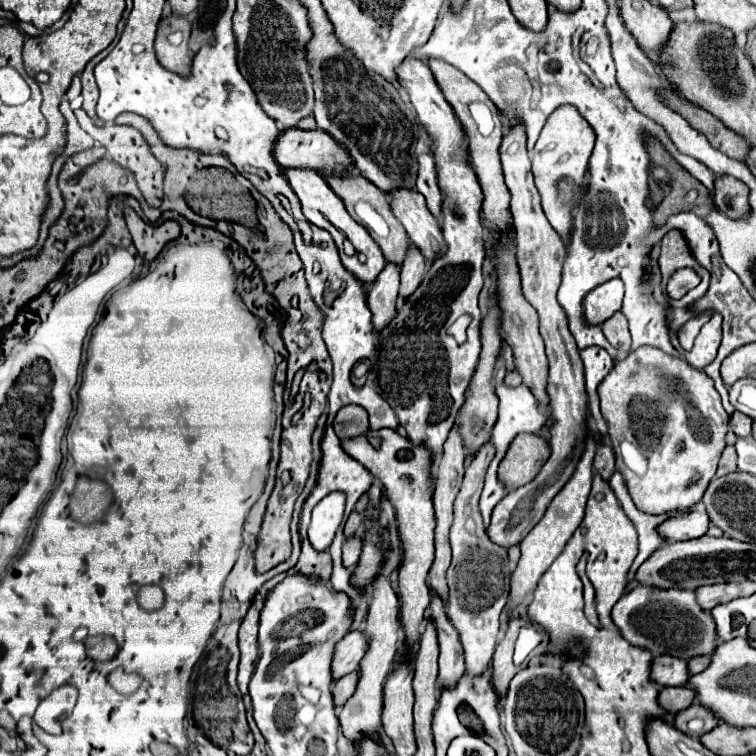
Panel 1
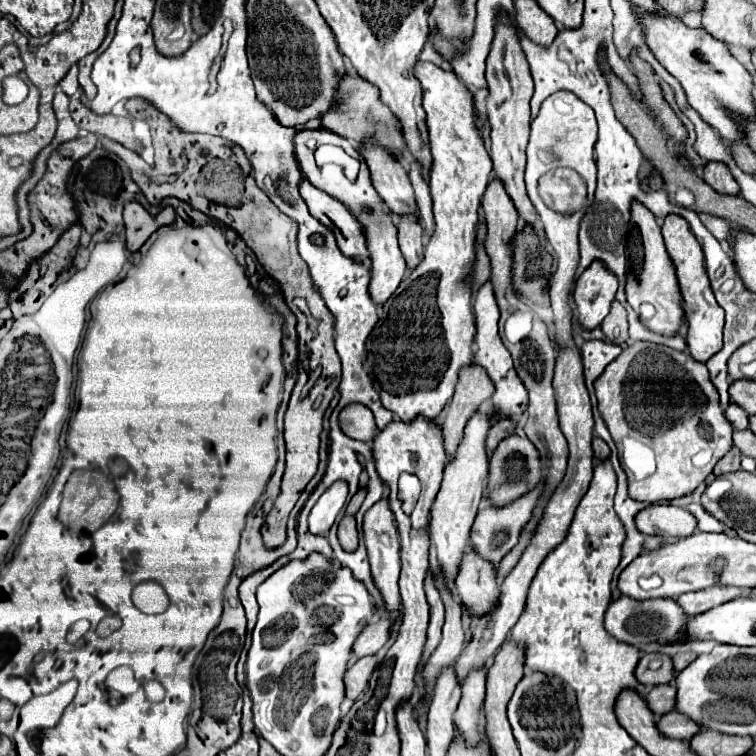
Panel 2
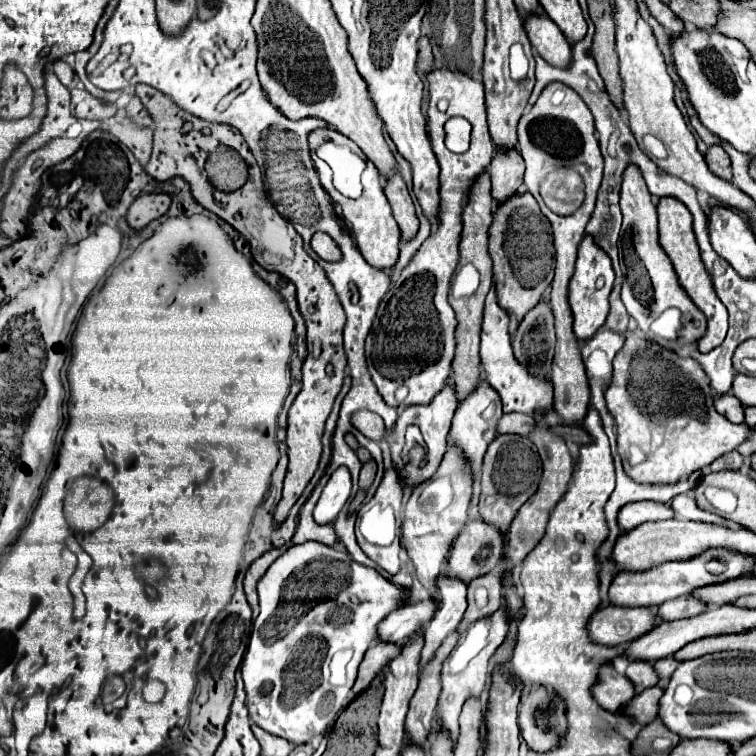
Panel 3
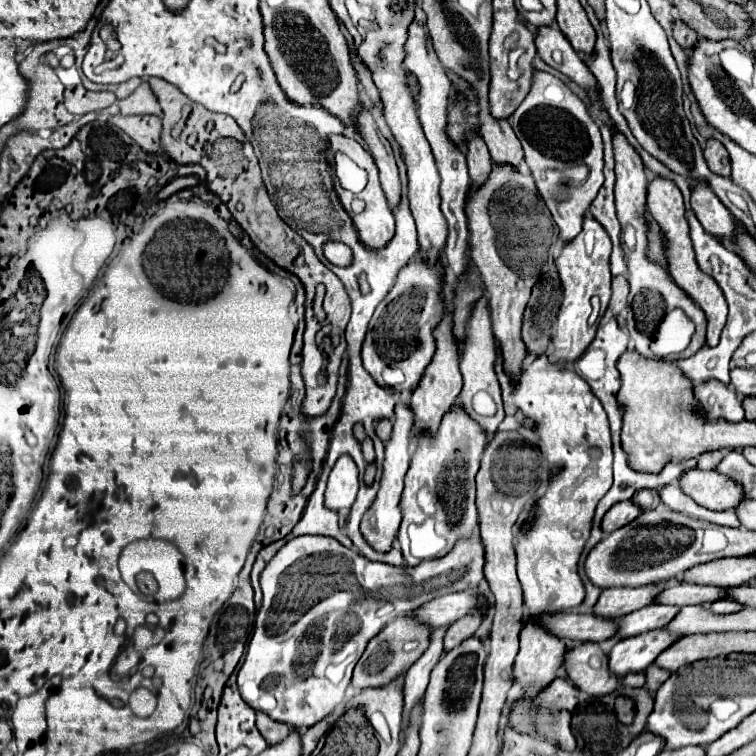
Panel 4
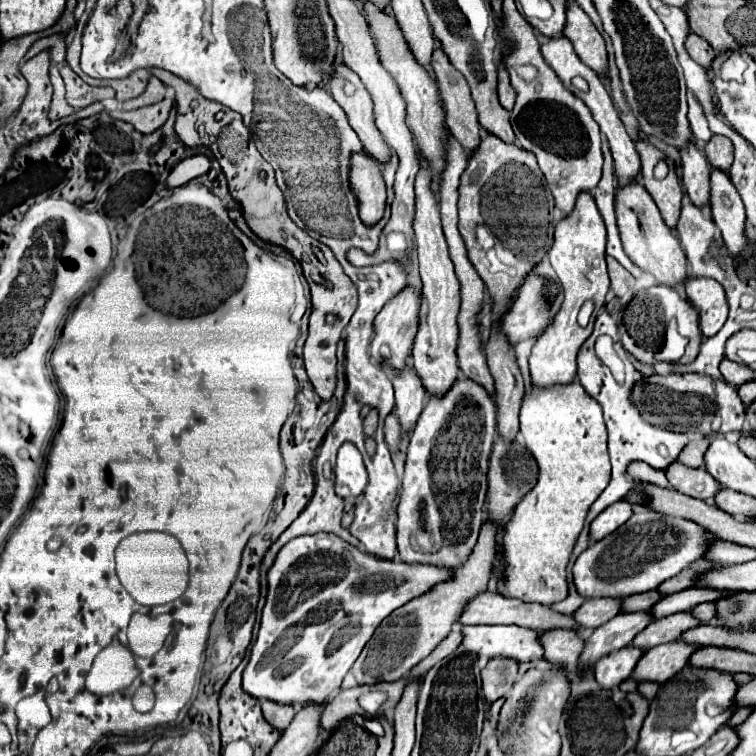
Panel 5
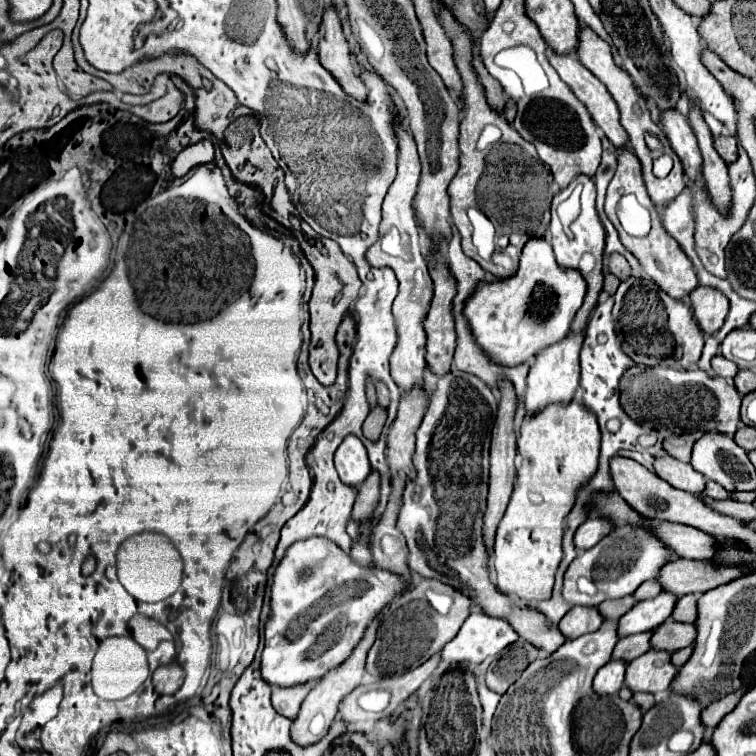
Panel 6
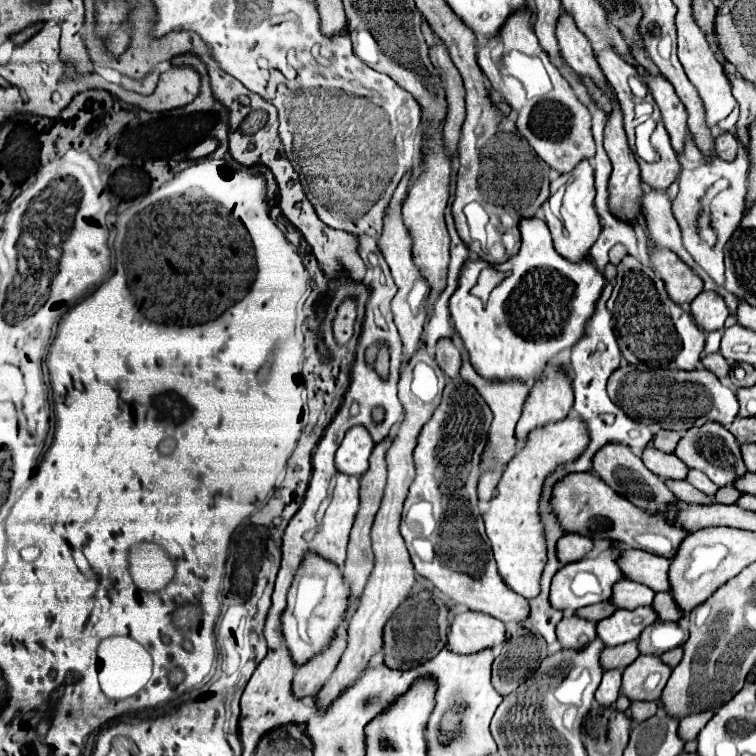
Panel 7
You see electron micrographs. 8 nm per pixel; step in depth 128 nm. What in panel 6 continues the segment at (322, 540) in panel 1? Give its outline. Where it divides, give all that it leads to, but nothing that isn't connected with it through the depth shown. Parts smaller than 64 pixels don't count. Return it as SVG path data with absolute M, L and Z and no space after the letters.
M348 434L342 444L336 450L336 470L338 476L344 484L350 486L360 486L362 480L370 474L372 466L366 454L366 448L362 444L362 440L354 434Z

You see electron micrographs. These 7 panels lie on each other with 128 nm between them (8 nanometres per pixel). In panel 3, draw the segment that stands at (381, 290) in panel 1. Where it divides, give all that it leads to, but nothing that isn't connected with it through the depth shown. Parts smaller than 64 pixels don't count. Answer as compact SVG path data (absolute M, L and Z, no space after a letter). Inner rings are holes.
M332 128L314 130L314 132L310 132L308 138L310 138L312 160L314 160L316 172L318 172L318 176L320 176L320 182L324 184L324 190L330 194L330 198L340 206L344 220L346 220L348 226L352 228L352 236L354 236L354 240L356 240L356 244L358 244L358 250L362 252L362 256L366 258L366 262L372 264L374 268L388 268L388 266L392 268L394 262L396 262L396 256L398 256L398 246L400 246L400 228L398 228L398 224L396 224L396 220L394 220L394 216L392 216L392 212L390 212L390 204L388 204L384 192L382 192L378 168L376 168L370 160L367 160L360 148L352 142L350 138L346 138L344 134L332 130ZM324 142L334 142L334 144L340 144L340 146L348 146L366 161L366 172L362 174L364 192L362 192L362 196L360 196L358 200L346 198L346 196L342 196L342 194L336 190L336 186L334 186L334 182L332 182L332 170L330 170L330 166L316 156L316 148L322 146Z

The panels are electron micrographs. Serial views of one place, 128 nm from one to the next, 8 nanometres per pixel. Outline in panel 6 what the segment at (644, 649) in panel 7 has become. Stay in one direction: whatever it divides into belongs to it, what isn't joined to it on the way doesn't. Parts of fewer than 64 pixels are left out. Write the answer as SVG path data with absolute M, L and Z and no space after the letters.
M666 620L658 628L654 628L652 638L650 638L650 646L654 650L676 652L676 650L680 650L684 646L690 646L694 638L696 638L694 624L680 624L680 622Z

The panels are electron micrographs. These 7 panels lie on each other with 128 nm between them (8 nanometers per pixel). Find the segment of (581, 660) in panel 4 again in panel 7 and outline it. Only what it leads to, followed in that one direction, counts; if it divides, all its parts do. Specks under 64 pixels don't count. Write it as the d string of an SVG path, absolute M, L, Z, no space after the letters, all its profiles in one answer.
M458 378L448 380L440 406L418 436L414 450L416 478L404 504L402 536L408 548L412 538L428 538L434 544L436 556L432 562L424 562L418 556L412 556L412 562L416 572L430 580L454 604L494 616L504 624L520 624L524 616L528 616L528 600L502 582L476 496L476 484L482 472L478 458L486 446L490 422L492 412L484 400L476 396L474 388Z

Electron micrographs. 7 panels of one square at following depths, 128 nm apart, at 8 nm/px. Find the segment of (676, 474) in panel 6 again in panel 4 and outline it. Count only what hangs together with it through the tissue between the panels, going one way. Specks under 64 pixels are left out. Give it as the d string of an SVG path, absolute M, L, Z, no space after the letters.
M692 468L684 472L680 476L680 488L700 506L706 506L710 510L730 510L744 498L740 484L728 480L726 476L720 476L714 470L704 472Z

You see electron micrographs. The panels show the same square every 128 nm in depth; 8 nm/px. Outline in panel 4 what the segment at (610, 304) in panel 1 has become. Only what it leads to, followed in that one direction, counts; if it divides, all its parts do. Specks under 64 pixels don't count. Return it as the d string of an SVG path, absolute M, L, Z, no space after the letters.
M592 214L584 216L584 224L582 224L582 232L580 236L576 236L574 240L566 242L560 256L556 258L556 270L558 276L562 280L562 288L564 288L564 300L558 312L558 318L552 326L552 356L556 364L566 364L566 362L574 362L578 360L578 356L586 350L586 346L592 342L592 336L596 334L596 326L586 326L586 320L592 312L590 306L590 298L592 296L600 296L602 306L608 306L610 300L610 236L606 234L606 230L602 228L602 224L598 224Z

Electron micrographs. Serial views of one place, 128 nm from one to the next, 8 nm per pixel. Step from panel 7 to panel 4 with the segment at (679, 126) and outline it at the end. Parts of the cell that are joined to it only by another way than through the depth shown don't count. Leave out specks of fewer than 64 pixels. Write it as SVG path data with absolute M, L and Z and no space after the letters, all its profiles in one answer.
M704 180L694 184L692 196L690 196L690 206L692 206L694 214L698 216L698 220L702 222L702 226L710 234L732 240L734 216L728 212L728 208L724 208L724 204L720 204L720 200L712 192L710 184L706 184Z

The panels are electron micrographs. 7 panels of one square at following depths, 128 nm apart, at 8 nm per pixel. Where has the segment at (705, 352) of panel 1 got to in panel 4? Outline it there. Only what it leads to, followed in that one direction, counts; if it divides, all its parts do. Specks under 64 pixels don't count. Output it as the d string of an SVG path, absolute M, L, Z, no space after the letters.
M654 176L648 184L648 202L646 202L650 216L660 224L664 238L668 240L668 270L670 276L674 276L674 282L704 310L708 326L706 326L706 344L708 346L716 346L720 340L720 332L726 324L726 316L728 316L728 304L724 300L724 294L720 292L720 286L716 284L716 280L712 280L708 274L698 270L698 264L694 260L694 252L692 252L692 242L688 236L688 222L684 216L684 200L682 200L682 192L678 190L678 186L662 176Z

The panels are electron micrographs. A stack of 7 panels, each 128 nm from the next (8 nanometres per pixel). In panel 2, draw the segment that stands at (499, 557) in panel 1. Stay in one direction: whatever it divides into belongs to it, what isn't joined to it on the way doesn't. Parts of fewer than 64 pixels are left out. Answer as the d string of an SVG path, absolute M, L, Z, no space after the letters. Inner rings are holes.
M504 418L504 420L498 420L496 424L492 424L492 428L490 428L490 432L488 432L488 440L486 440L486 448L488 448L488 454L492 454L494 452L494 448L496 448L496 444L504 438L504 436L510 436L510 434L514 434L516 432L516 428L518 428L518 420L508 420L508 418ZM466 546L460 576L456 576L456 588L460 588L460 602L470 608L474 618L490 612L498 600L496 566L480 560L472 548ZM480 668L480 672L472 672L468 680L464 680L462 698L454 712L454 722L458 734L466 742L476 742L482 732L482 708L484 708L484 680L486 680L486 668Z

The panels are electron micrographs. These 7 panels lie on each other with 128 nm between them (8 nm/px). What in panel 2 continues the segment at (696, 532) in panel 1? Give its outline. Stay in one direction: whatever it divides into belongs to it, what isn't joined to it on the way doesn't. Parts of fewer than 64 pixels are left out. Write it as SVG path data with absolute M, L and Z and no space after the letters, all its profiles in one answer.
M650 504L634 516L634 524L642 534L656 536L690 536L696 526L696 518L672 504Z

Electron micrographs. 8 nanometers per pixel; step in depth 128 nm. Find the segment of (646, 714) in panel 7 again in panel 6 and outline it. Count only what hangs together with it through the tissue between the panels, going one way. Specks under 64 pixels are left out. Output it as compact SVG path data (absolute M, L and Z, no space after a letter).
M640 692L640 694L634 694L632 700L634 700L634 704L642 710L642 714L646 714L646 712L654 706L654 696L652 696L652 694L642 694L642 692Z

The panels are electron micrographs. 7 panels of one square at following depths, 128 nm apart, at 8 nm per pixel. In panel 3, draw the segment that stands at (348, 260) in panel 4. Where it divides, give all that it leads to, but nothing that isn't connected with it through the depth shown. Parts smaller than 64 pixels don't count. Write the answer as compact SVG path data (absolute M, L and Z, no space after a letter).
M322 232L314 234L314 238L312 238L310 244L312 244L314 252L316 252L320 258L328 260L328 262L338 262L338 260L342 258L342 252L340 252L338 244L334 244L334 240L332 240L328 234L322 234Z

